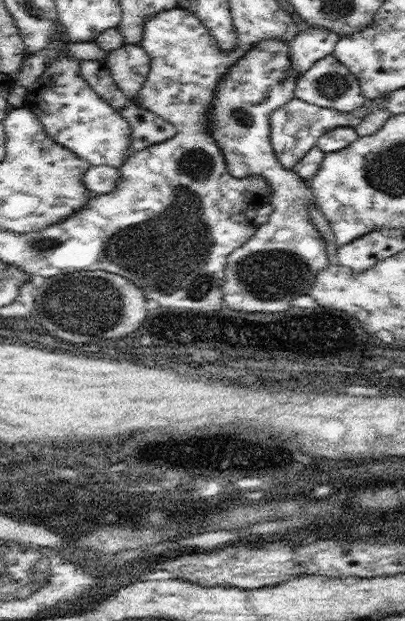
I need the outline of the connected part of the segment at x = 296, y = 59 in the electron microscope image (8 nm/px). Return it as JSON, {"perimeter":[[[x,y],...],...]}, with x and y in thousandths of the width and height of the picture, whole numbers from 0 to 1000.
{"perimeter":[[[790,43],[741,50],[714,71],[716,97],[723,114],[736,121],[751,119],[783,97],[822,87],[840,58],[795,48]]]}

